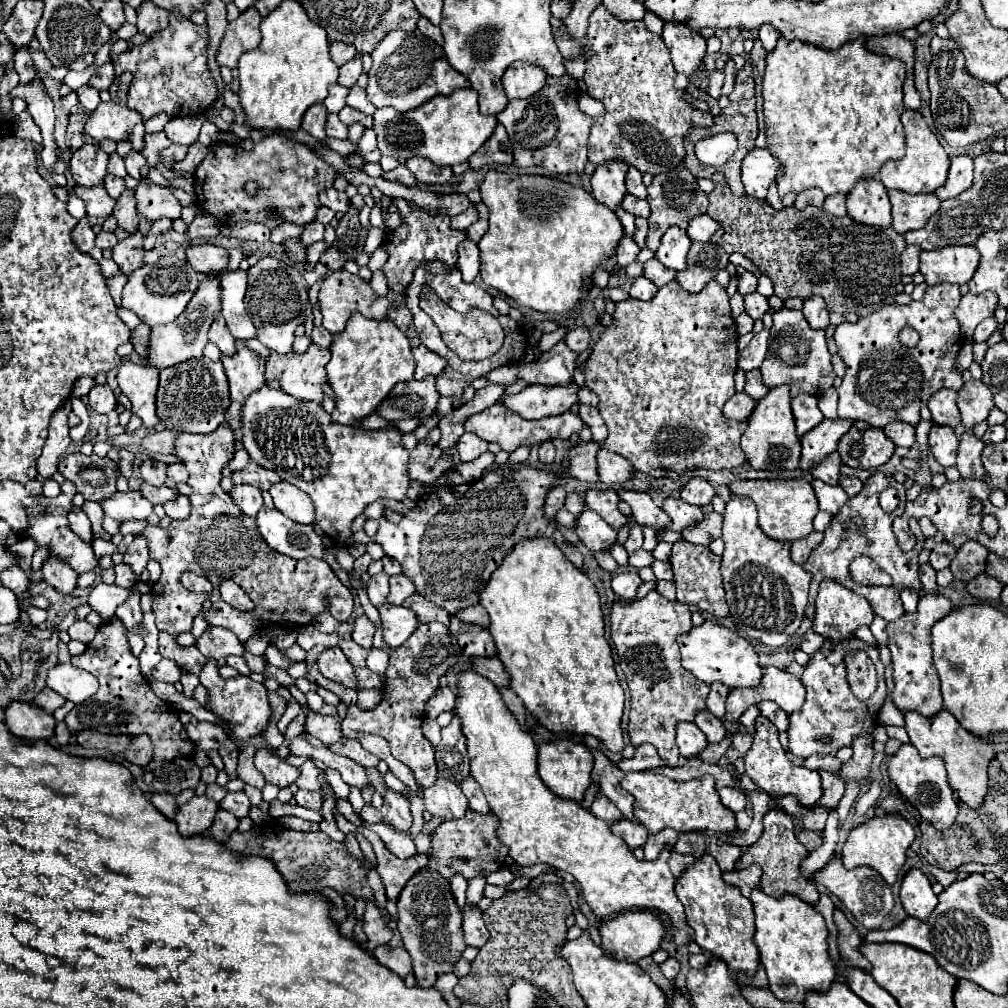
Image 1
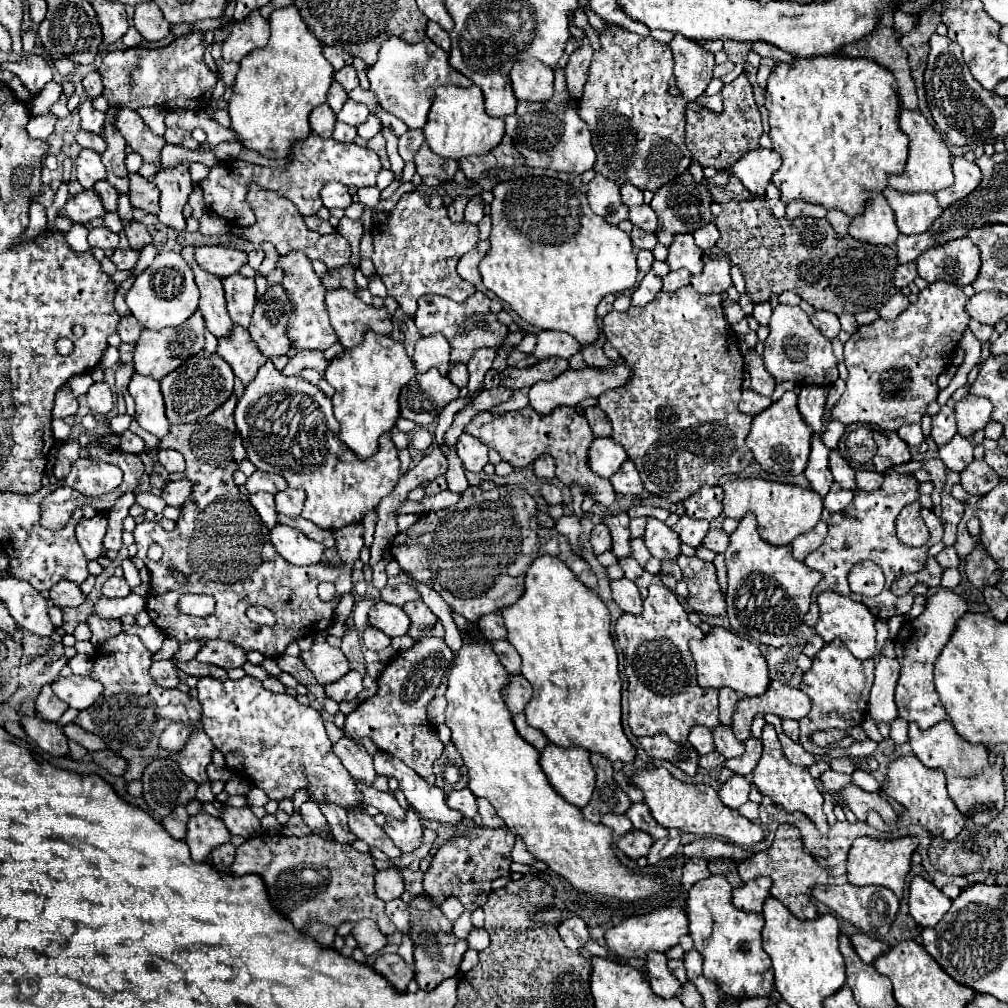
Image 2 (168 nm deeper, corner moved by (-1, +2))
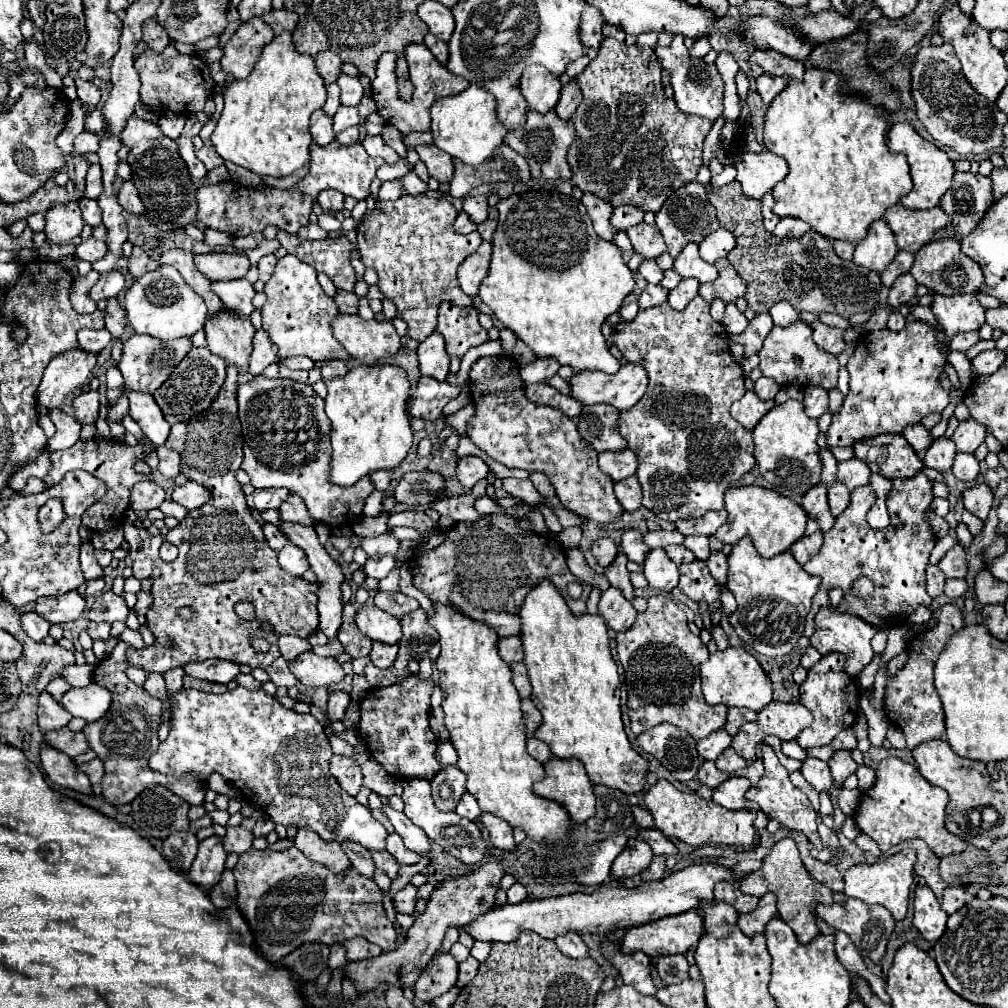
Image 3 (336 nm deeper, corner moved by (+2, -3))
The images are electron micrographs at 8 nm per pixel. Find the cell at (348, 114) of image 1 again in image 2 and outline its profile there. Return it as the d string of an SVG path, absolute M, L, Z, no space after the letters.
M347 101L343 105L343 109L337 113L337 119L347 123L347 125L361 125L369 115L369 109L363 103L355 103L355 101Z

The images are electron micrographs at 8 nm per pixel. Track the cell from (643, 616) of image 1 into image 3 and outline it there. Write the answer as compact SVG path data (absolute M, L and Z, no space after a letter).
M652 596L648 610L636 616L634 626L616 636L616 648L626 674L628 716L636 736L662 722L686 730L694 740L702 740L710 732L724 728L726 706L706 704L700 690L700 664L708 660L710 652L704 648L700 636L690 632L686 612L680 604L666 596Z

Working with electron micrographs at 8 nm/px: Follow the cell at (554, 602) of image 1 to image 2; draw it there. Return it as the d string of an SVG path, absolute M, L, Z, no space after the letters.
M537 557L525 575L525 591L517 603L503 607L501 617L507 629L507 641L521 655L521 675L533 687L533 699L525 705L527 723L541 729L547 739L559 747L585 747L603 753L607 759L633 761L635 747L627 741L621 725L621 677L617 669L617 651L609 633L611 615L601 597L583 585L569 567L553 557Z

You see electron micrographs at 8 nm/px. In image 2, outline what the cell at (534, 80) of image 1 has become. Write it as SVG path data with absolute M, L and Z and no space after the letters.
M537 59L517 61L511 69L513 93L523 101L545 101L553 93L553 69Z

